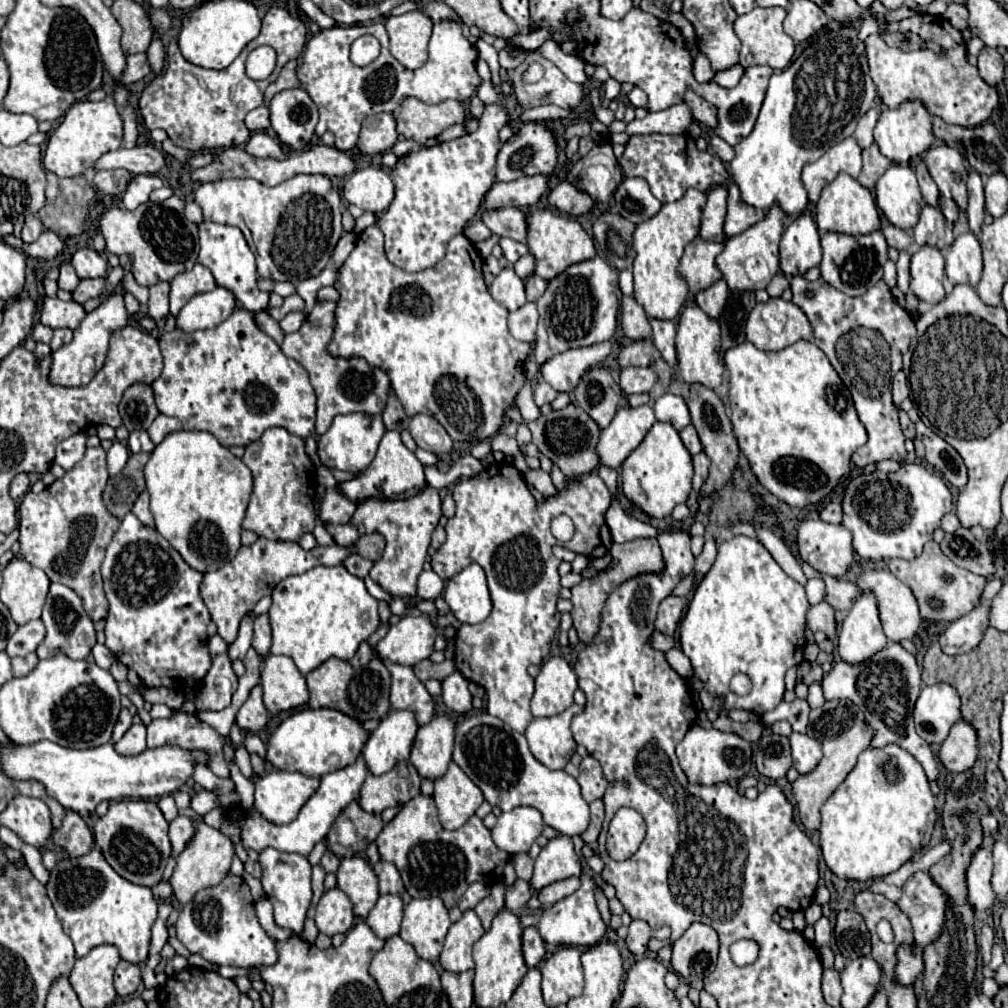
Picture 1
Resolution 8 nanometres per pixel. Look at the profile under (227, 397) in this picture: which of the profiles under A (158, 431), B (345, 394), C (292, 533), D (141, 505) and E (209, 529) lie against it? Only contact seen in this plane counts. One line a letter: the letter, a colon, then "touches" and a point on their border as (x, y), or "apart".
A: touches (175, 417)
B: touches (309, 381)
C: touches (276, 426)
D: apart
E: touches (211, 433)

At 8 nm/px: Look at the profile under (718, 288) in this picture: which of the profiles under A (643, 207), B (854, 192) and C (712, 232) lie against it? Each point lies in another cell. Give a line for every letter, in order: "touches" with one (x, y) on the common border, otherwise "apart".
A: apart
B: apart
C: apart

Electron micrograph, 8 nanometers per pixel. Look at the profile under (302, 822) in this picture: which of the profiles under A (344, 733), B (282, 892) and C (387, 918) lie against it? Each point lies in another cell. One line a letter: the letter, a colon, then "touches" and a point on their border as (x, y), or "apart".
A: touches (340, 768)
B: touches (283, 851)
C: apart

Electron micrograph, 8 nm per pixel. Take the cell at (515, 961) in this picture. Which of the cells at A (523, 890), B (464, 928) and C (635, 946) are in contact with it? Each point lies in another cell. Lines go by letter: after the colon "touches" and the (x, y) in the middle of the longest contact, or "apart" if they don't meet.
A: touches (512, 911)
B: touches (472, 947)
C: apart

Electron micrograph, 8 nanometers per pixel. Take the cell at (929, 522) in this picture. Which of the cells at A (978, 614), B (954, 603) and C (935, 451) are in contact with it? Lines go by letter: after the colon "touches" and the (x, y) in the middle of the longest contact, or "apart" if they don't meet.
A: apart
B: touches (911, 558)
C: touches (938, 472)

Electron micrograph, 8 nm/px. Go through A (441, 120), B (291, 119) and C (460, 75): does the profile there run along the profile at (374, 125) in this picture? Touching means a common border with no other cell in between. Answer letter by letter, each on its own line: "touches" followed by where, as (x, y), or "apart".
A: touches (396, 123)
B: apart
C: touches (360, 128)

